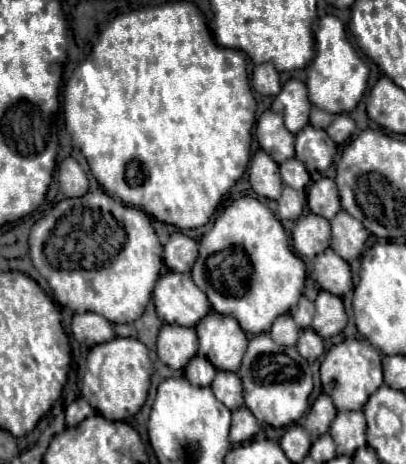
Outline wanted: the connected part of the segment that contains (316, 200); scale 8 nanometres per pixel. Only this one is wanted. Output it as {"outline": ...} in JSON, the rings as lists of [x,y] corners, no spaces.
{"outline":[[[322,177],[320,181],[312,183],[312,187],[308,189],[308,205],[310,205],[312,213],[316,213],[324,219],[332,219],[340,211],[336,183],[328,177]]]}

